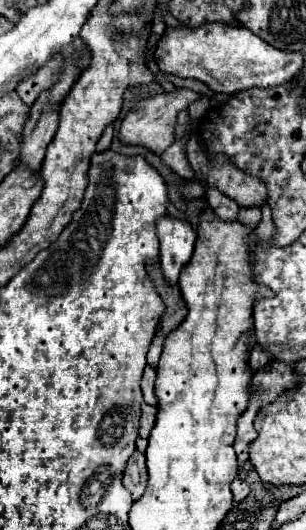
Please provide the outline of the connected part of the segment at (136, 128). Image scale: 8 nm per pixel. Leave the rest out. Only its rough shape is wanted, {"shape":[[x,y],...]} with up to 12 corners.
{"shape":[[177,89],[139,101],[121,143],[161,155],[175,140],[177,113],[199,93]]}

